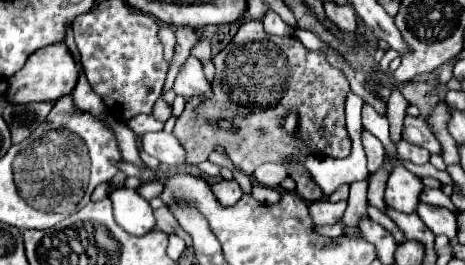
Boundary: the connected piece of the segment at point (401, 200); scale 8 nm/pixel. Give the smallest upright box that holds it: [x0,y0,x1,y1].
[384,164,422,212]

